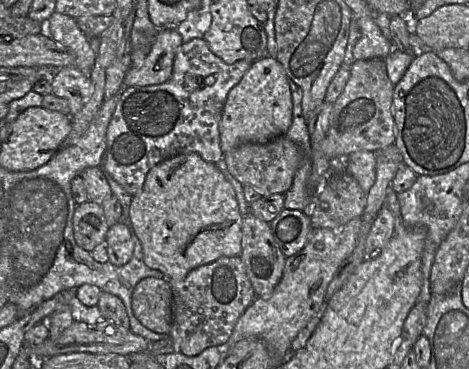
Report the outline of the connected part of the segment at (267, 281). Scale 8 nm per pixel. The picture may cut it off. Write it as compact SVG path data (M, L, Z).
M251 212L242 218L240 258L256 297L269 297L283 275L286 257L279 250L270 225Z

